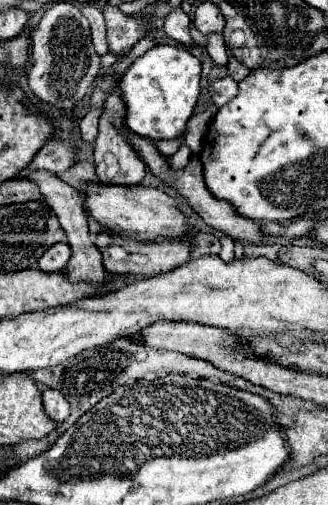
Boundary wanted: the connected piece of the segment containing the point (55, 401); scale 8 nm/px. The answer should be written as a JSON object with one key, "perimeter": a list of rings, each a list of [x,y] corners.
{"perimeter":[[[47,389],[47,391],[43,393],[43,405],[45,405],[47,415],[49,415],[53,421],[57,421],[57,423],[65,421],[65,419],[69,417],[69,413],[71,413],[69,401],[67,401],[57,389]]]}

